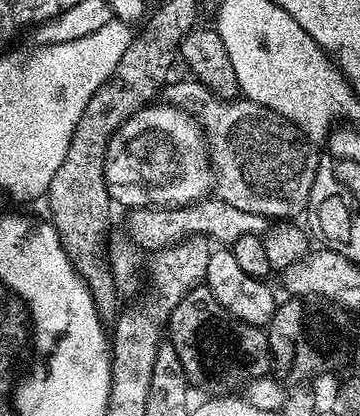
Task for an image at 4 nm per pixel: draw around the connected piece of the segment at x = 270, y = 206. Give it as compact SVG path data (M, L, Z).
M194 80L174 82L166 87L166 101L190 114L203 127L203 133L207 136L207 149L211 155L214 197L229 204L236 215L256 214L259 218L271 218L267 220L291 220L302 215L307 209L309 192L313 188L320 159L320 155L315 154L316 147L307 137L292 122L285 120L285 116L261 104L228 100L209 92L209 88Z

